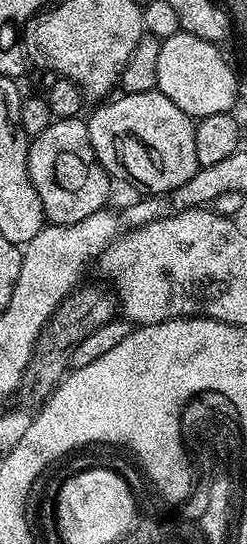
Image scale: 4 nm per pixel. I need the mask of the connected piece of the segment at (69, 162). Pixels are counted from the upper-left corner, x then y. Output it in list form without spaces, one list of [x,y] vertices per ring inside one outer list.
[[[82,117],[55,119],[52,125],[48,125],[48,129],[44,129],[44,133],[30,139],[28,173],[36,189],[36,197],[40,197],[42,212],[51,224],[72,225],[76,221],[84,221],[84,217],[92,217],[92,213],[103,210],[109,204],[106,202],[110,199],[112,176],[103,169],[101,161],[96,157],[86,124],[87,120]]]

